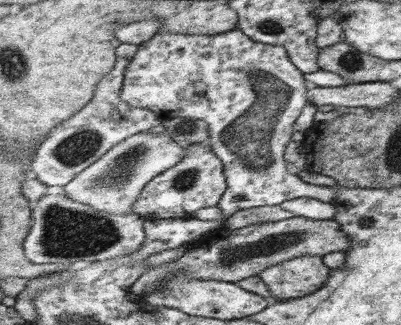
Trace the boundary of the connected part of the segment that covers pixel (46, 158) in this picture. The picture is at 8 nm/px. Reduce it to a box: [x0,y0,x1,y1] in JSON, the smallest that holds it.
[32,44,164,188]

